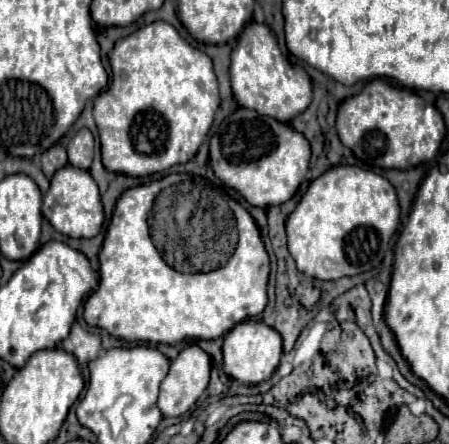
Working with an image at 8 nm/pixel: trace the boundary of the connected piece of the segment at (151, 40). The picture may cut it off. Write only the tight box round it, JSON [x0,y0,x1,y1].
[93,21,219,177]

